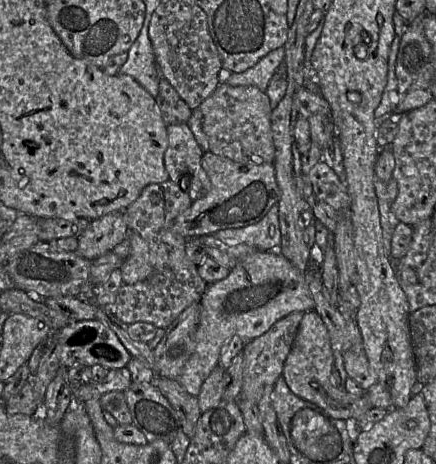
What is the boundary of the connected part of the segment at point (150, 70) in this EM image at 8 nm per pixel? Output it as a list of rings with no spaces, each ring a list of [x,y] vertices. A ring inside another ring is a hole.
[[[143,22],[138,37],[127,51],[127,60],[117,74],[129,75],[135,79],[153,98],[158,95],[158,69],[152,45],[148,36],[149,22]]]

